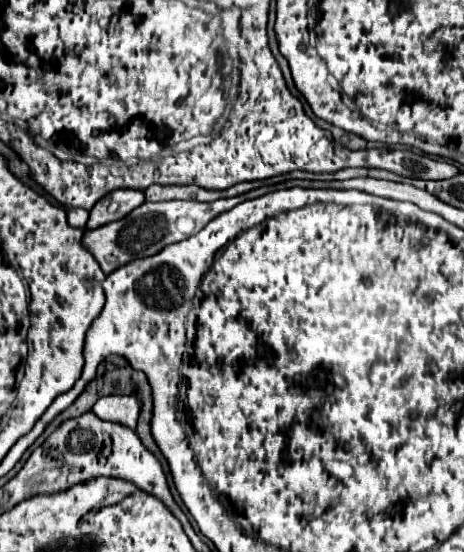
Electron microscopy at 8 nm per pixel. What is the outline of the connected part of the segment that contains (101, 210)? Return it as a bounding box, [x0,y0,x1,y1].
[86,190,144,228]

